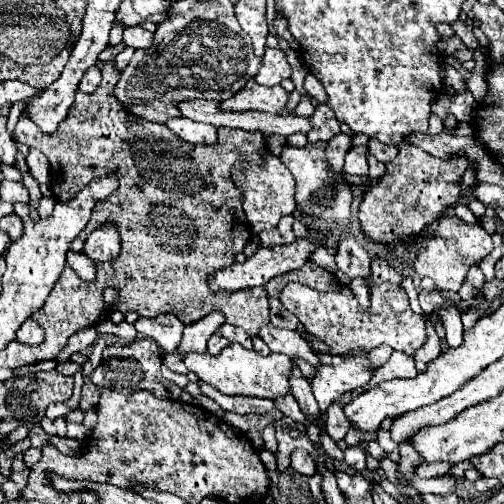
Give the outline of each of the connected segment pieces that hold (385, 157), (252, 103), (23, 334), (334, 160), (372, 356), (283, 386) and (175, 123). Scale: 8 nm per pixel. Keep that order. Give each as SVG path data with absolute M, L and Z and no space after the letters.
M371 138L371 142L369 142L369 150L371 150L371 154L373 154L379 162L383 162L383 164L391 162L391 160L397 156L397 152L399 152L397 148L391 148L391 146L375 140L375 138Z
M253 78L245 84L243 90L239 90L229 100L221 102L223 110L231 112L245 112L245 110L259 110L269 114L279 114L289 102L289 92L283 86L259 86Z
M27 320L17 332L17 340L23 344L41 344L45 340L45 332L35 320Z
M337 134L327 142L327 162L335 172L339 172L343 168L343 158L353 146L351 140L353 140L353 136L349 136L349 134Z
M379 346L379 348L375 348L375 350L371 350L369 352L369 368L381 368L389 358L391 358L391 348L387 348L387 346Z
M229 344L217 356L209 352L187 352L183 358L185 366L195 372L201 380L209 382L223 394L239 394L239 396L257 396L257 398L277 398L289 394L289 378L291 378L291 358L281 354L261 356L255 350L247 350L241 344Z
M171 118L167 120L165 126L189 144L215 144L215 138L217 138L215 126L199 124L189 118Z

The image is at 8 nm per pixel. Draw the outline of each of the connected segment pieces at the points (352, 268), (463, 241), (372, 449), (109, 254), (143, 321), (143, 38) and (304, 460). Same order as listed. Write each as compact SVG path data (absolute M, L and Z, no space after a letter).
M341 238L335 254L335 262L341 272L345 272L349 278L369 278L371 272L371 258L365 248L357 244L353 238Z
M443 216L437 220L435 228L423 236L423 240L417 244L417 256L415 256L415 272L423 278L433 278L435 286L439 290L453 290L457 292L473 264L479 264L489 252L493 250L491 236L481 228L479 222L467 224L459 220L457 216Z
M371 442L371 444L361 444L367 448L367 452L373 456L373 458L391 458L395 464L399 464L399 458L397 458L397 450L395 452L385 452L377 442Z
M109 220L103 226L95 228L89 234L83 252L95 262L111 262L111 260L115 260L119 256L119 252L121 252L121 238L119 238L117 226Z
M163 314L157 318L139 318L135 328L147 338L153 338L165 352L173 352L181 342L185 326L177 320L175 314Z
M129 26L123 30L123 42L125 46L131 46L131 48L149 48L151 46L151 40L153 40L153 34L143 30L141 26Z
M299 450L291 454L291 468L303 476L313 476L317 470L317 464L313 460L313 456L307 456L307 452Z

